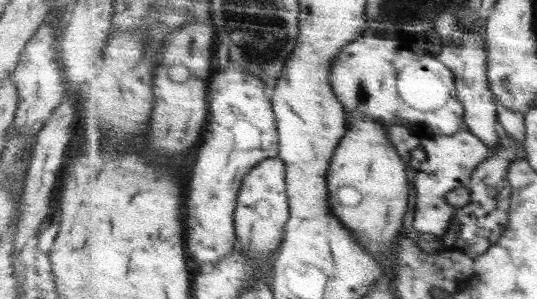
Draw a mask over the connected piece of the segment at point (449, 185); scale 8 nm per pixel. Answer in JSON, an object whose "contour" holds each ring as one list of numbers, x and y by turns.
{"contour":[[463,130,453,137,423,138,421,149,427,152,429,159,422,163,414,179,417,199,413,226,417,231,427,233,431,240,441,239,451,227,451,220,458,210,457,207,449,205,449,201,445,199,447,194,458,189,468,189,477,167,487,162,492,156,491,147,487,146,487,142,483,142,476,134]]}

